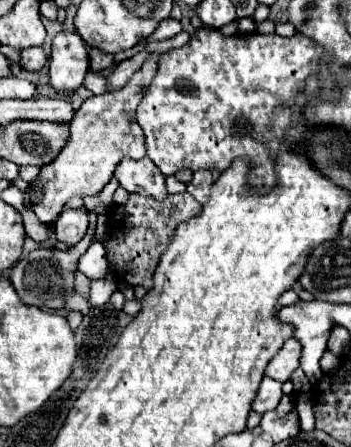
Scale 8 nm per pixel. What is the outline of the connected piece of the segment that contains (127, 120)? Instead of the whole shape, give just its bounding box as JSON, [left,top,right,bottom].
[24,53,160,223]

